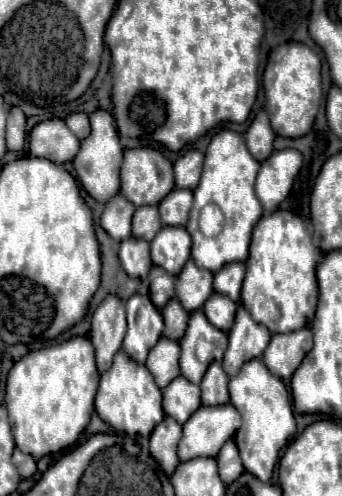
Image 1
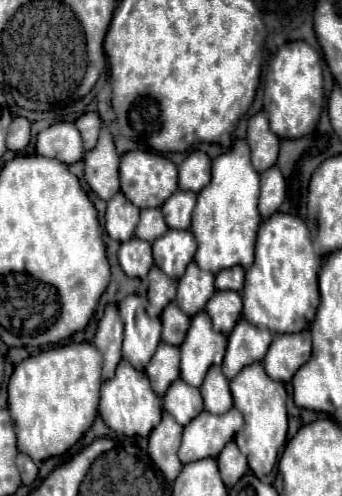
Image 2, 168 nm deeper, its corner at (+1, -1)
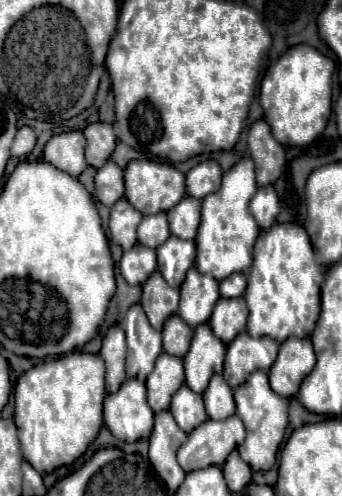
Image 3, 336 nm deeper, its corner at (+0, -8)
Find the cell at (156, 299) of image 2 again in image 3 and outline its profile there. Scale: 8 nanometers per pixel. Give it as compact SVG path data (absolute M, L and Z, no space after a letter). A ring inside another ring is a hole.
M154 272L148 282L144 284L144 294L142 294L142 308L152 324L154 330L162 330L162 324L166 322L168 316L176 314L178 310L178 290L170 288L166 280L160 276L160 272Z

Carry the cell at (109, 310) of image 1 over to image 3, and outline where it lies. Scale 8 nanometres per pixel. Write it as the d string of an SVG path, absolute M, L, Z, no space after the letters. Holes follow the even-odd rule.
M112 326L102 342L100 358L106 362L106 390L118 392L120 384L126 380L124 372L124 360L126 360L126 338L124 330L118 326Z

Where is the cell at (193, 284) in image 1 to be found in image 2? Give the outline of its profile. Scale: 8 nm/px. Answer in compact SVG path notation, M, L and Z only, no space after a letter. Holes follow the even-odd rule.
M195 263L187 265L185 275L179 279L177 297L175 297L175 301L183 309L183 313L193 317L195 313L203 311L203 305L209 301L211 293L215 293L213 279L215 279L213 273L201 271Z

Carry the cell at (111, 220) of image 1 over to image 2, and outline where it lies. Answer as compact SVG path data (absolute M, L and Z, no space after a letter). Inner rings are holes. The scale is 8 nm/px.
M117 193L109 203L105 211L105 229L111 239L115 241L129 241L135 233L135 225L139 221L139 209L131 205L123 197L123 193Z

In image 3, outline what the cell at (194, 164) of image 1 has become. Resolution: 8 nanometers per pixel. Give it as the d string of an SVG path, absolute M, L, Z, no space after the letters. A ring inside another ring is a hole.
M204 160L198 166L194 166L188 174L186 174L186 192L192 198L202 200L204 196L216 192L216 188L220 188L222 184L222 168L218 162L214 160Z

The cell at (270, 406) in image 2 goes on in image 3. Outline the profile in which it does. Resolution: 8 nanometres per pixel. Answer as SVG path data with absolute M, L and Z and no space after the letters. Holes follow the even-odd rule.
M254 372L248 378L248 384L242 384L234 390L236 396L236 414L244 420L246 426L246 440L240 444L238 452L244 462L250 464L250 468L256 470L270 470L276 462L276 454L280 448L280 442L284 438L284 430L288 426L288 398L276 396L268 384L266 372Z

